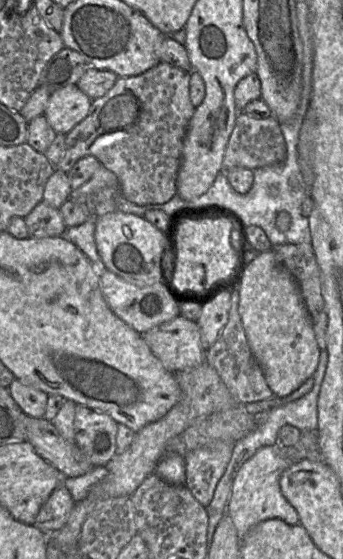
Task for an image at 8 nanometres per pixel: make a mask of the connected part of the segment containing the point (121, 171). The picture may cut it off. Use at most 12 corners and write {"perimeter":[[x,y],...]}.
{"perimeter":[[190,72],[118,77],[66,134],[128,201],[177,194]]}

